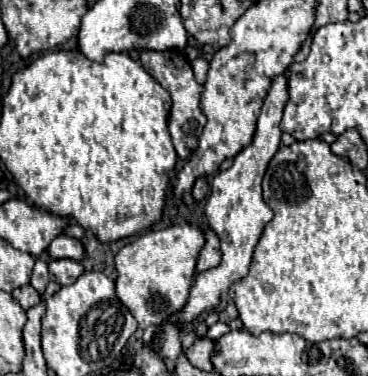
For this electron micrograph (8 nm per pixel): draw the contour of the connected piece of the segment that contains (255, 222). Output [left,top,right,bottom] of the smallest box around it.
[147,74,289,348]

